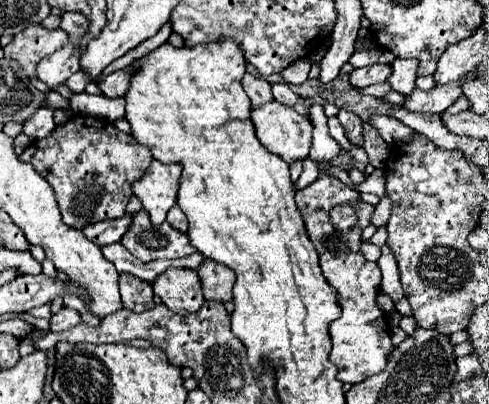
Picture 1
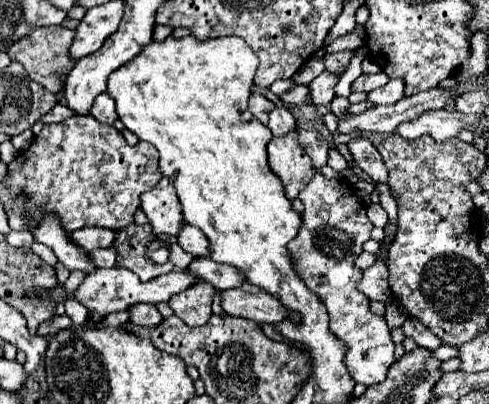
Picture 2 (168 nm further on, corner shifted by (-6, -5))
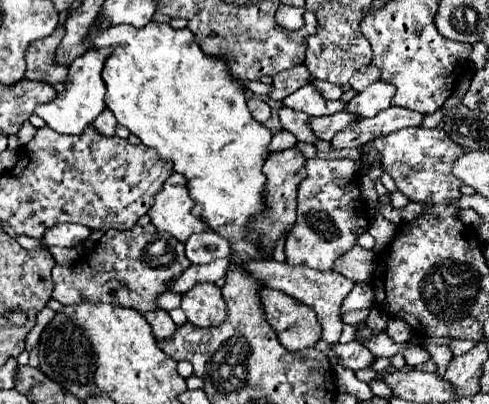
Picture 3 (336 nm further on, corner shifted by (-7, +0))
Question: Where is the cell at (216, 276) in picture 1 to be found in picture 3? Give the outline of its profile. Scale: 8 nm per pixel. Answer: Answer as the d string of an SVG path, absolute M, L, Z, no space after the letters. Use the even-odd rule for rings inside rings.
M263 289L261 297L267 321L275 329L285 349L293 353L313 347L317 341L321 341L321 325L311 307L275 289Z

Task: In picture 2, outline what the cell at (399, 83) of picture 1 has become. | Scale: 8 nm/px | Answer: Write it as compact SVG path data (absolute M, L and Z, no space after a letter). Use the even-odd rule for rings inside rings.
M394 78L386 86L382 86L382 88L368 94L368 102L376 104L376 106L394 104L400 98L404 98L404 82L402 82L402 78Z

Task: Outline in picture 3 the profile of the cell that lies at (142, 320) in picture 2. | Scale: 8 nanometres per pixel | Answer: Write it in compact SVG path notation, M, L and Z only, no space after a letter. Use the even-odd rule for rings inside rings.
M163 309L149 311L149 313L145 315L145 319L149 321L149 325L151 325L151 329L153 329L153 335L155 335L157 339L169 339L169 337L173 337L173 333L175 333L175 329L177 329L177 325L171 321L169 313L163 311Z

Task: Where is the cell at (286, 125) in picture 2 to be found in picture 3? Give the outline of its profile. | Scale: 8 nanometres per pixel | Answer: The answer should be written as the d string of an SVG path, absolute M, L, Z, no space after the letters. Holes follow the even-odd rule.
M277 131L277 133L273 133L273 139L271 139L271 143L267 145L267 153L265 153L265 155L277 153L277 151L285 151L285 149L293 147L295 143L297 143L297 141L295 141L295 135L293 135L293 133Z

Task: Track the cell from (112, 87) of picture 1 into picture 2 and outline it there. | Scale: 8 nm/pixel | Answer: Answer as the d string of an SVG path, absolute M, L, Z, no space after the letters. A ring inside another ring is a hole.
M102 92L102 94L94 100L94 106L92 106L90 114L92 114L94 118L98 118L100 122L104 122L104 124L110 124L110 126L114 124L114 120L118 118L118 114L116 114L114 100L110 98L108 92Z

